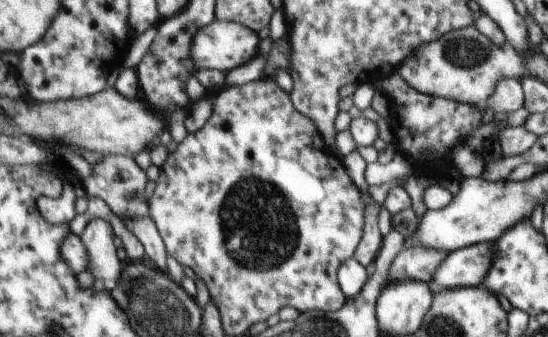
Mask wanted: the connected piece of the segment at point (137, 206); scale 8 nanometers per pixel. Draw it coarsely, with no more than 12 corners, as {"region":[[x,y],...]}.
{"region":[[110,155],[80,180],[124,220],[150,218],[148,170]]}

